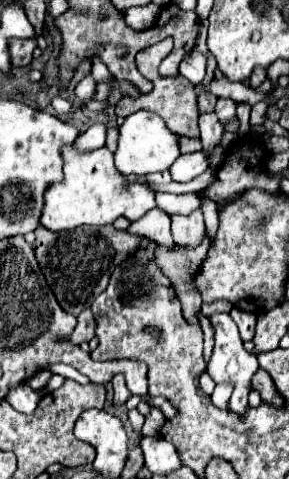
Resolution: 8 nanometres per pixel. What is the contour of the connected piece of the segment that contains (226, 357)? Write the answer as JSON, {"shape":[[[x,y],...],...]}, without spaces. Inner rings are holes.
{"shape":[[[216,313],[216,315],[210,317],[210,321],[214,325],[214,351],[212,351],[212,357],[208,361],[208,375],[218,385],[222,385],[222,383],[234,385],[234,391],[232,391],[232,397],[230,397],[230,407],[248,407],[250,379],[252,379],[252,375],[256,373],[256,369],[260,365],[258,365],[256,357],[242,347],[238,327],[236,327],[236,323],[232,321],[232,317],[228,313]]]}

